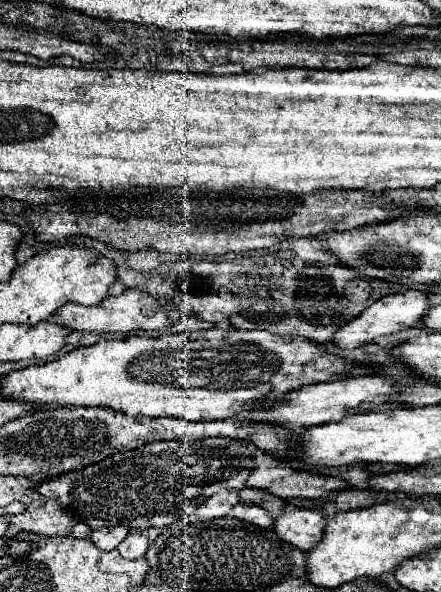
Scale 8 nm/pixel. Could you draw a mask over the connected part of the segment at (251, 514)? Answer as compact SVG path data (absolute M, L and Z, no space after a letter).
M241 502L233 508L233 512L229 514L233 518L239 518L239 520L245 520L245 522L251 522L255 526L261 526L261 528L271 528L273 526L273 518L271 514L263 508L263 506L257 506L257 504L247 504L247 502Z

